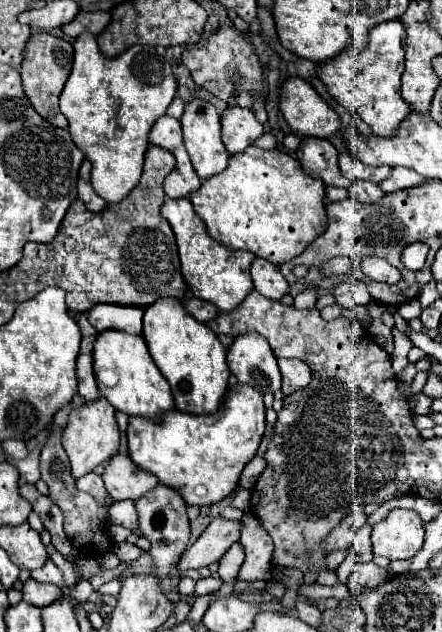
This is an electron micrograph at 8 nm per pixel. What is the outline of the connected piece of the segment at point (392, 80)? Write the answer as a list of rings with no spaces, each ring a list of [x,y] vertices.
[[[391,20],[377,24],[369,32],[369,46],[363,52],[345,50],[335,60],[329,60],[319,68],[319,78],[327,86],[327,92],[353,114],[359,114],[375,136],[391,138],[395,130],[411,114],[411,106],[401,100],[401,68],[403,60],[403,24]]]

